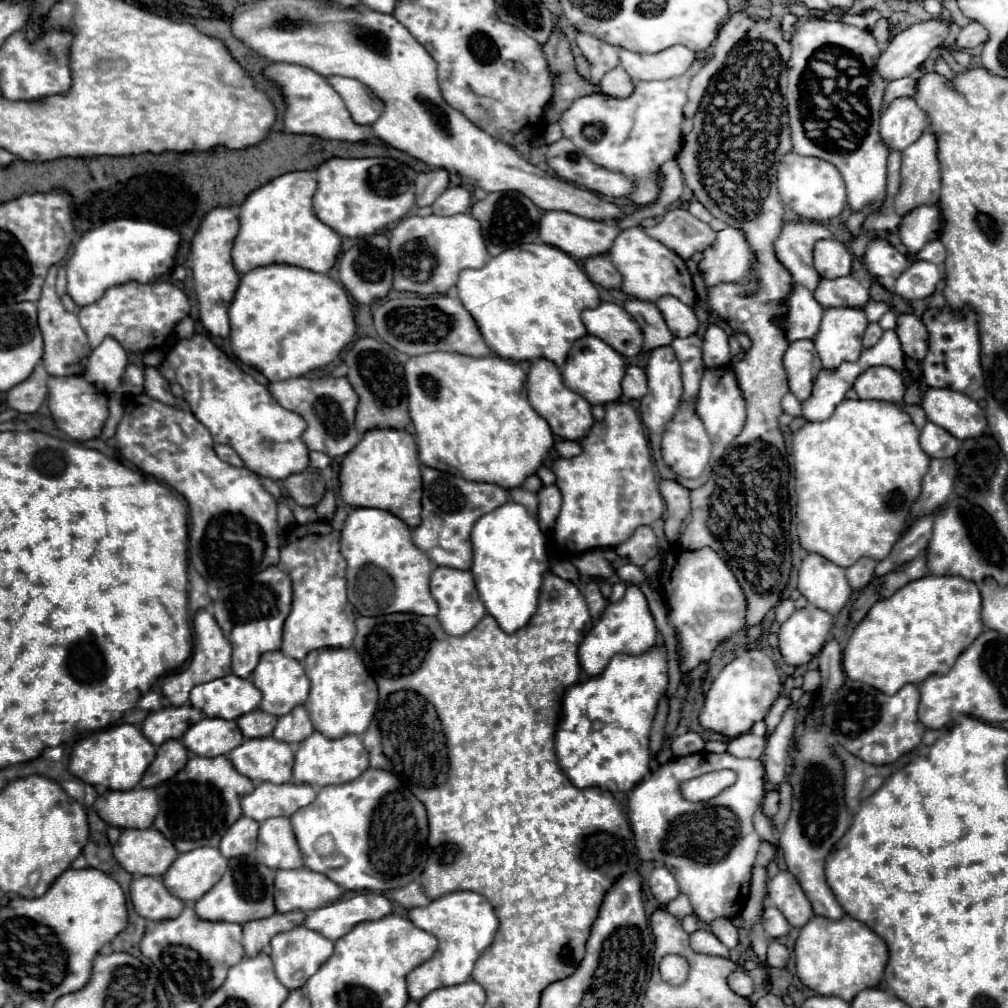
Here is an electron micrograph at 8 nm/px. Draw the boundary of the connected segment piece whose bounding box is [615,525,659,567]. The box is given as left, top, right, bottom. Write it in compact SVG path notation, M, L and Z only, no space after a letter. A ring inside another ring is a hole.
M645 525L637 527L637 531L627 541L623 541L621 545L615 547L615 553L625 557L629 563L633 563L637 567L643 567L651 557L655 557L659 553L657 537L651 531L651 527L645 527Z

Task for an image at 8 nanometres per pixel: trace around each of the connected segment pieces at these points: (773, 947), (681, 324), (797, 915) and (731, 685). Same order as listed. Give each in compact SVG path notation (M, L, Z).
M775 941L769 943L769 951L767 951L767 965L769 967L777 967L777 969L783 969L789 961L789 951L785 945L779 945Z
M661 297L661 301L657 301L657 307L659 307L669 331L675 337L689 337L689 335L697 333L699 321L695 317L695 311L691 307L687 307L685 303L677 301L675 297Z
M779 871L767 885L769 903L775 905L793 927L803 927L813 919L813 909L801 885L789 871Z
M751 649L743 655L735 657L731 663L723 667L713 685L709 687L703 703L703 711L699 715L699 723L715 733L721 733L729 739L749 733L753 723L763 721L769 713L775 699L781 695L781 677L771 661L771 657L763 649Z

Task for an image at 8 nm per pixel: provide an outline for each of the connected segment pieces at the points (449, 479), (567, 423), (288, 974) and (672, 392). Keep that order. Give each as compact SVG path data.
M423 467L423 523L413 529L413 543L425 551L435 565L467 571L471 567L469 533L475 521L507 501L507 491L497 485L471 483L451 473Z
M537 359L537 361L531 363L529 381L527 381L527 393L529 393L531 407L549 423L551 431L557 437L579 441L589 433L589 429L593 425L591 405L583 397L577 397L577 393L565 389L565 385L561 381L561 373L555 367L555 363L551 363L547 359Z
M299 925L291 931L279 933L271 939L271 959L275 963L275 975L277 979L289 989L299 989L305 985L305 981L333 955L333 941L321 937L321 933L313 933L311 929L305 929L305 925Z
M657 347L651 351L649 355L649 361L647 361L647 367L645 367L645 373L647 373L647 381L649 381L649 393L641 399L641 405L639 405L639 415L641 415L641 421L643 425L647 427L649 431L649 441L651 441L651 451L653 451L653 459L655 459L655 465L657 465L657 471L663 479L675 479L679 481L681 485L685 485L687 489L697 489L701 487L707 479L705 477L699 477L699 479L683 479L679 475L675 475L661 459L661 453L659 453L659 443L661 443L661 433L667 425L667 421L673 417L675 409L677 409L677 383L681 383L681 367L679 367L679 361L673 353L671 347Z

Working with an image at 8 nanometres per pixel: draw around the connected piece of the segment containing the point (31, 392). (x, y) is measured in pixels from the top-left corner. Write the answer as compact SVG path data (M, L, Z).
M39 363L27 381L7 391L7 405L21 413L35 413L47 399L47 379L49 373Z

